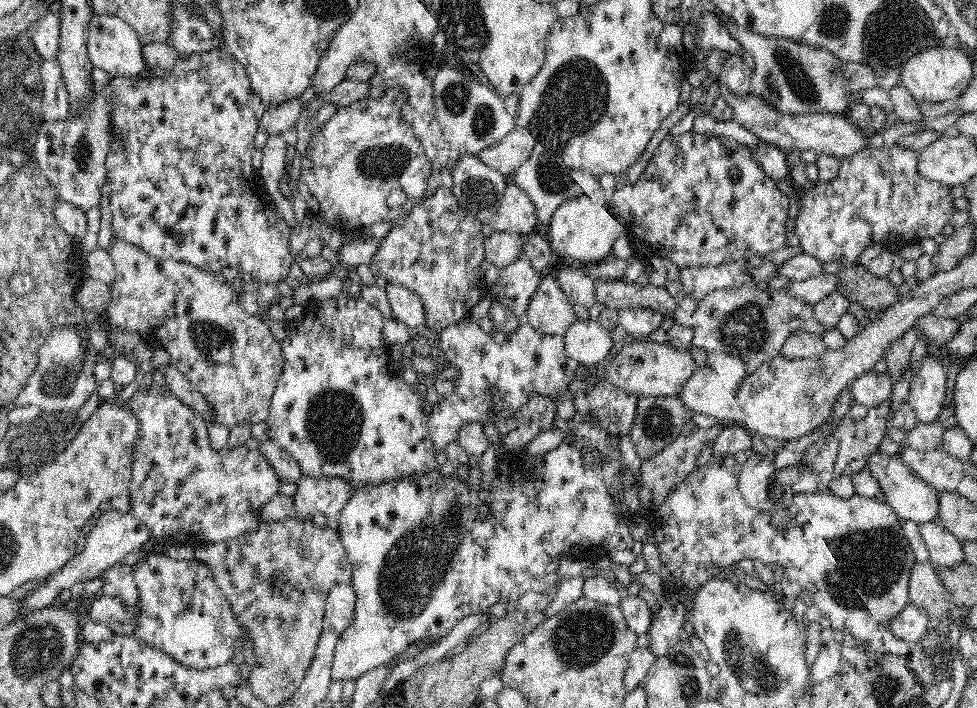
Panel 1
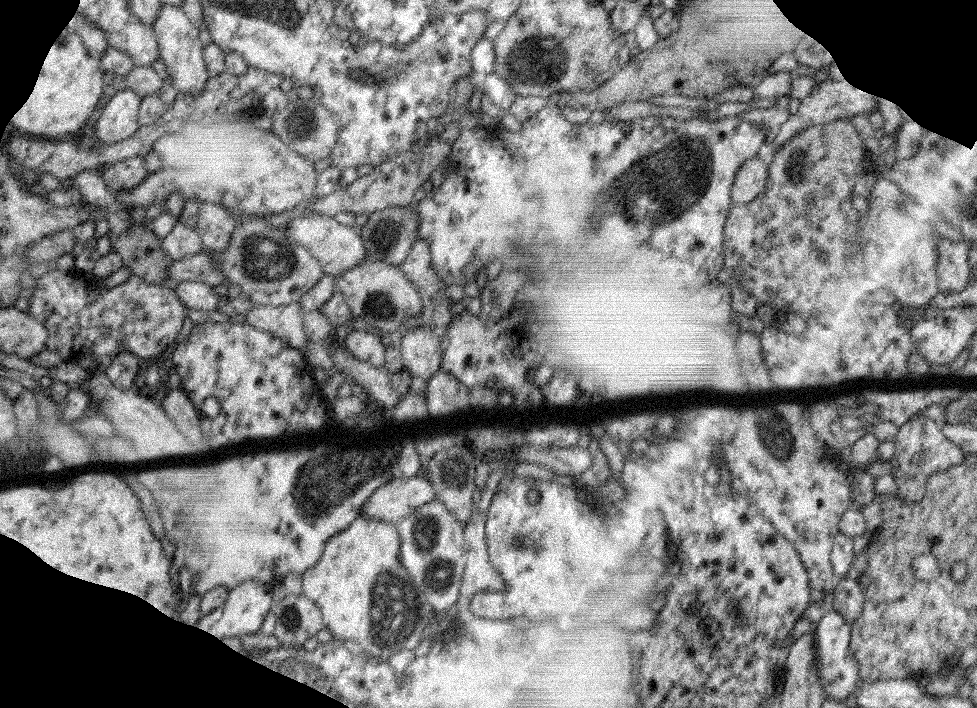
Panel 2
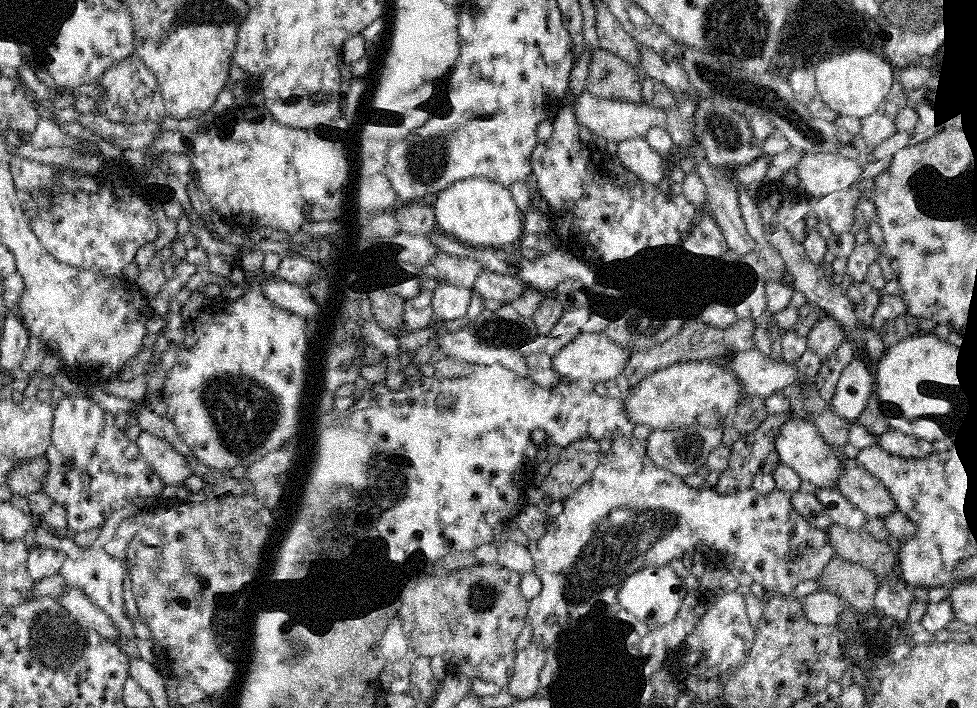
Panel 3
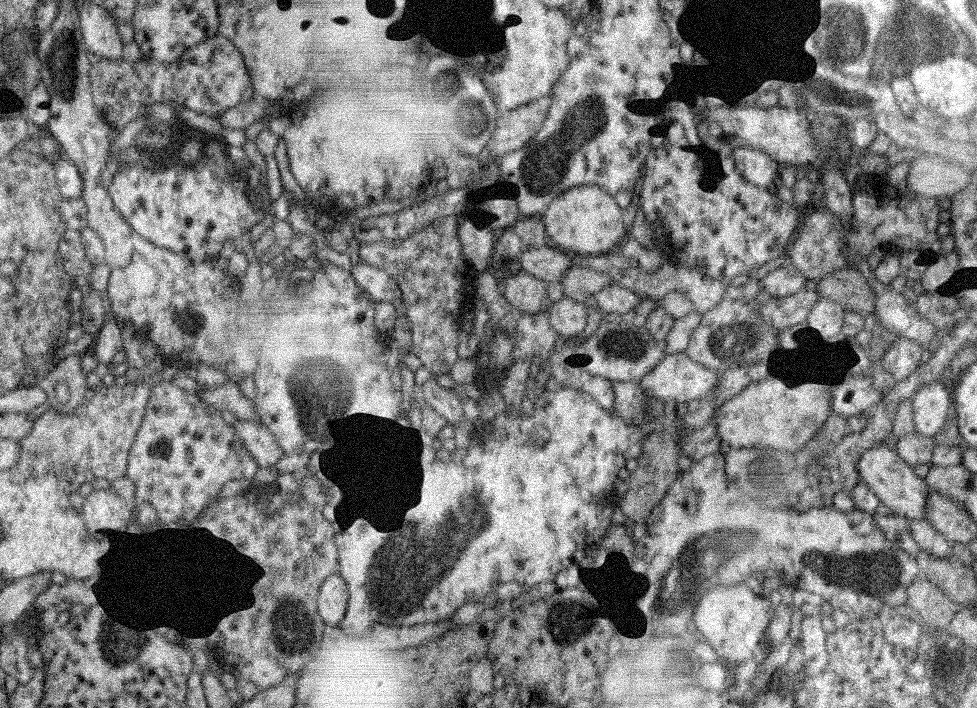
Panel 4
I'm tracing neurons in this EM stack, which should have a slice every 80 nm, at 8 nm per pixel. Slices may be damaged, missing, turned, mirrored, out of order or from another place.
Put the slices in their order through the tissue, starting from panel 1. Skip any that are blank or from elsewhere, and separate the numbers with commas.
1, 2, 4, 3

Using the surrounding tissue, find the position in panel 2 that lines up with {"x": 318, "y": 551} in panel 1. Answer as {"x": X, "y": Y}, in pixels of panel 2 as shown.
{"x": 747, "y": 248}

